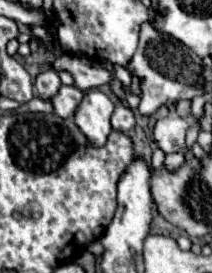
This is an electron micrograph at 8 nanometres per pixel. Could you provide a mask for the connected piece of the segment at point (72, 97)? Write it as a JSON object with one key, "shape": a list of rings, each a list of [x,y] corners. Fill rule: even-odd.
{"shape":[[[60,86],[58,92],[52,96],[52,106],[54,106],[54,112],[60,116],[60,118],[70,118],[74,116],[74,110],[82,98],[82,90],[78,90],[76,86]]]}

